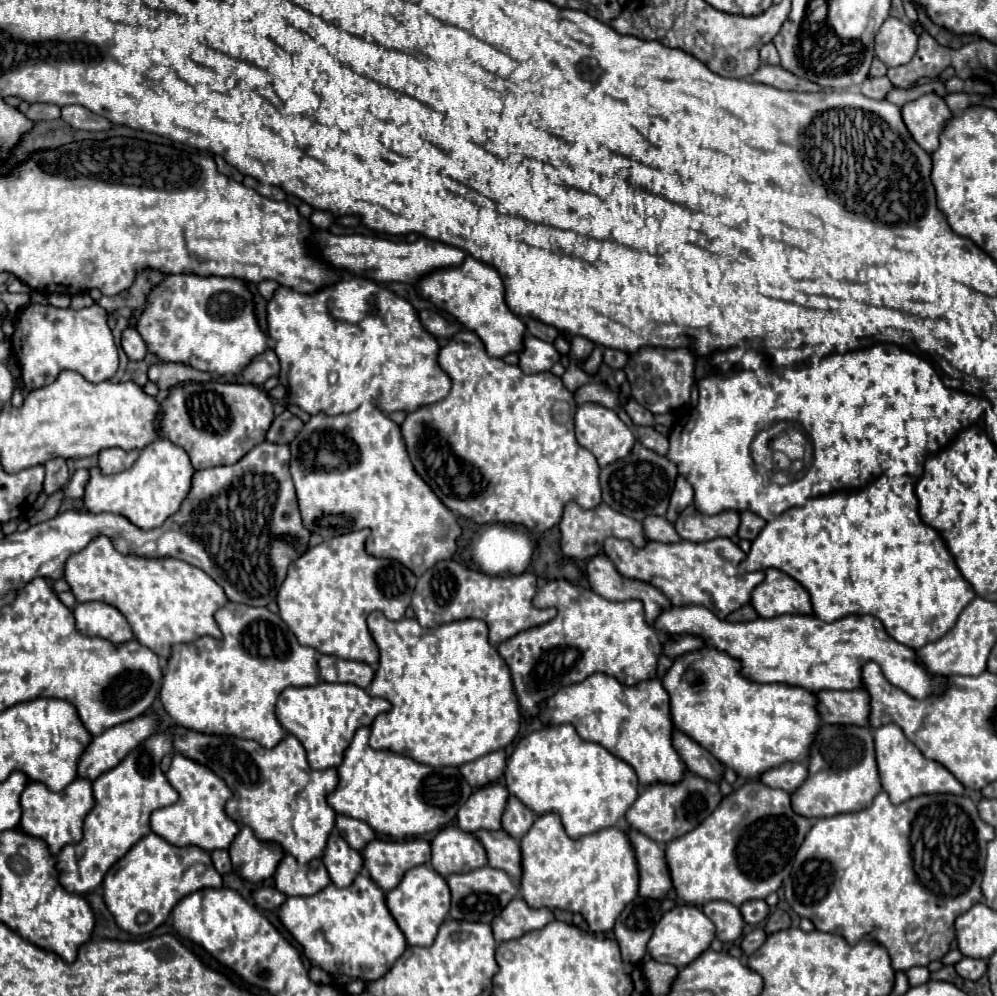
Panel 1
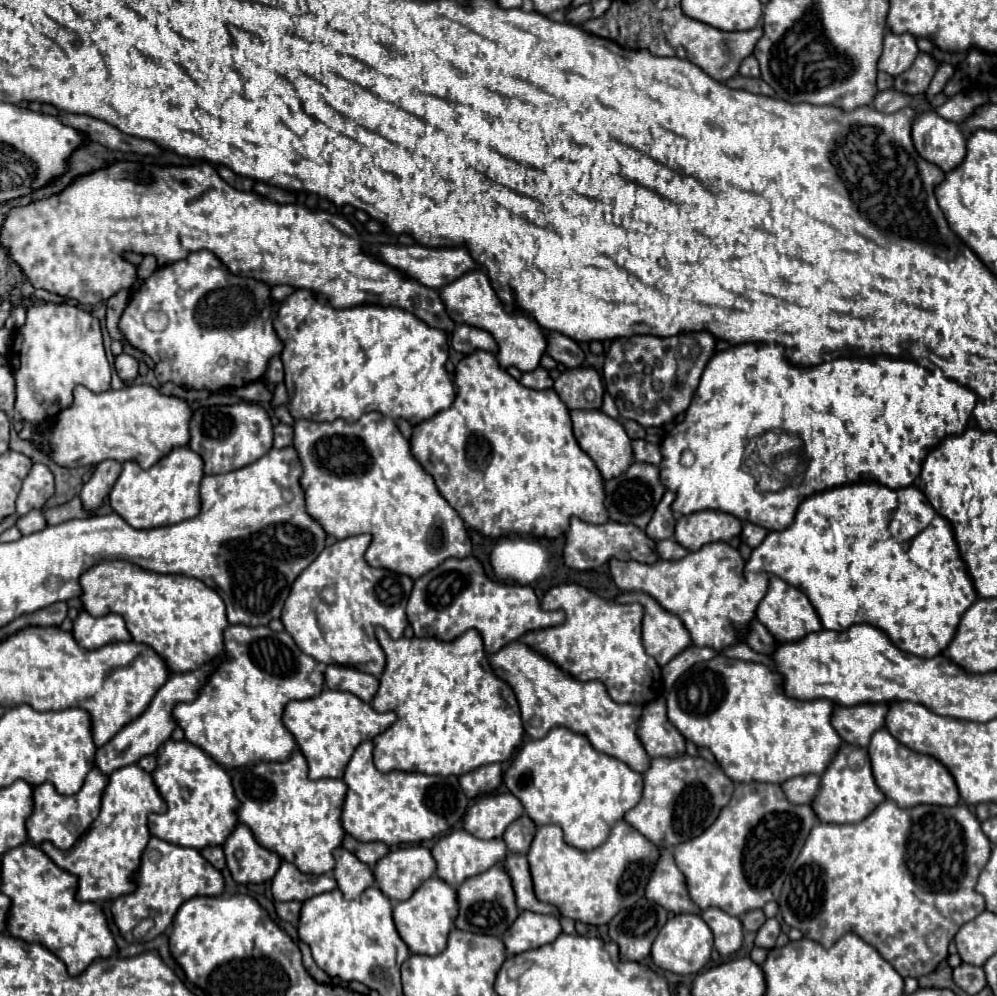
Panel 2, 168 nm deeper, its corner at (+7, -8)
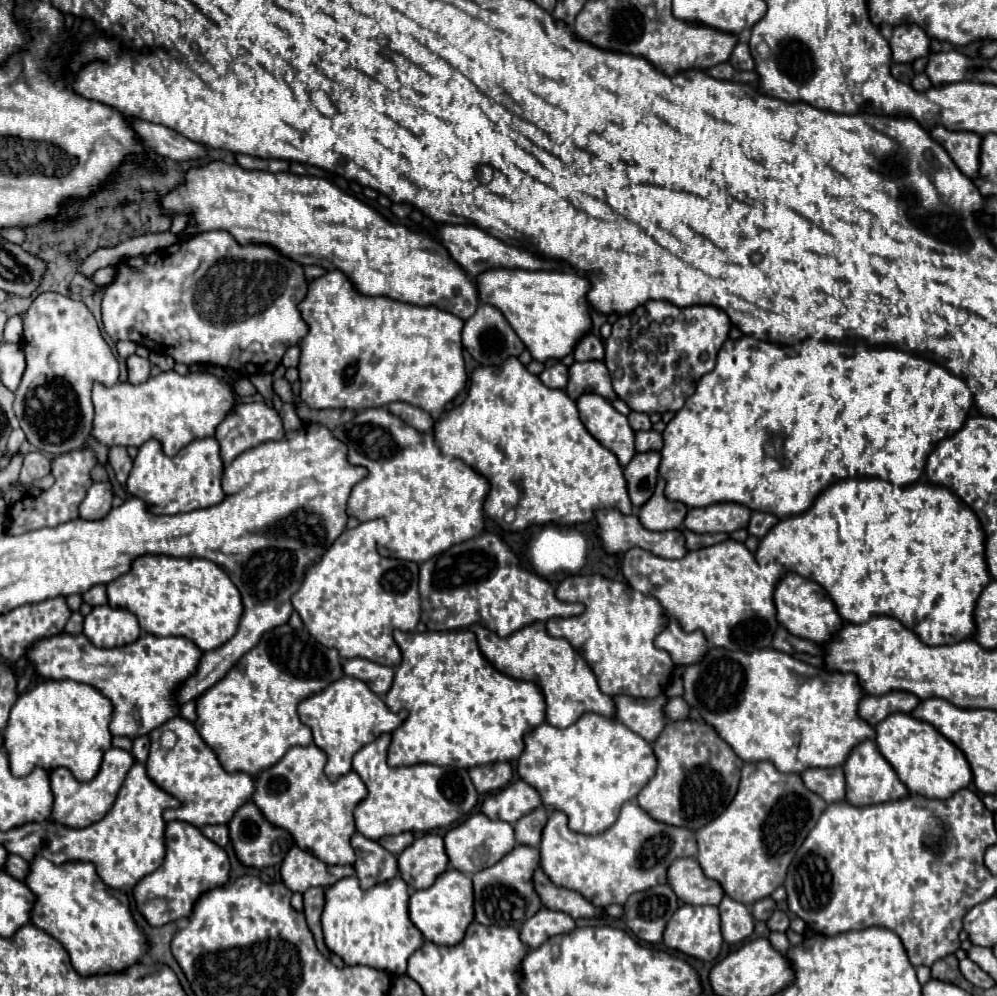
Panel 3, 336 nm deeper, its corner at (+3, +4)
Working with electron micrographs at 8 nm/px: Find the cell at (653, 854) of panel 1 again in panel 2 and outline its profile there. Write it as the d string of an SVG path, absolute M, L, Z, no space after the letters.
M661 848L661 858L649 880L645 896L675 914L703 914L703 910L691 900L685 876L677 868L673 854L667 848Z

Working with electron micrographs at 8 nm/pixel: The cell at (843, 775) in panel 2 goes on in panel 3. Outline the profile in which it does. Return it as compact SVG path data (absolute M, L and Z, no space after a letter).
M871 738L859 742L851 750L851 754L847 756L847 760L843 764L843 772L845 772L845 786L847 786L845 802L849 802L853 806L869 806L869 804L877 804L877 802L889 802L893 798L901 798L901 794L907 794L907 788L901 784L895 770L881 756L877 744Z

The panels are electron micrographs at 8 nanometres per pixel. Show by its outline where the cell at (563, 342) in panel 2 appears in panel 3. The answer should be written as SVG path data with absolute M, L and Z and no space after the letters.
M585 334L585 336L575 344L573 356L575 356L577 362L585 362L585 360L603 360L605 350L603 350L603 344L601 344L601 340L599 340L597 336Z

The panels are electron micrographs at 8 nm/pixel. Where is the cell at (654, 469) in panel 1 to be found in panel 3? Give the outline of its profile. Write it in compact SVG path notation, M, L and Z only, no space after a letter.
M637 452L629 466L625 466L623 476L627 480L627 492L631 498L631 504L635 508L641 508L655 492L657 474L659 474L659 452Z

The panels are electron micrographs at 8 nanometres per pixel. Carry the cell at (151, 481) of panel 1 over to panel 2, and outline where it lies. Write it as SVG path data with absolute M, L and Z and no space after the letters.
M189 446L175 448L151 468L141 468L137 462L125 462L123 470L109 494L111 508L133 528L157 528L189 520L201 510L199 486L203 480L201 456Z

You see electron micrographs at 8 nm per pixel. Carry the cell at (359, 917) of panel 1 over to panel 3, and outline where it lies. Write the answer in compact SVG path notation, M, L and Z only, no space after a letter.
M355 876L343 878L325 890L325 906L321 912L321 928L325 944L347 966L365 964L389 974L405 974L409 956L423 944L421 932L409 920L409 888L395 876L379 882L369 890L361 890Z

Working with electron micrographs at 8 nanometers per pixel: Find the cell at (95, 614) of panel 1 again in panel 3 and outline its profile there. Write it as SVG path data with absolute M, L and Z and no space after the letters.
M95 606L85 616L83 634L95 644L95 646L123 646L129 642L135 642L141 636L141 628L137 624L137 618L123 608L111 608L111 606Z

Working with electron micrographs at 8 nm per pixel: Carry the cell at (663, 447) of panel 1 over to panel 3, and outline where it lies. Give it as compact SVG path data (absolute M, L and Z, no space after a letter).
M655 430L647 432L637 432L635 434L635 448L637 452L649 452L649 450L661 450L663 448L663 438Z

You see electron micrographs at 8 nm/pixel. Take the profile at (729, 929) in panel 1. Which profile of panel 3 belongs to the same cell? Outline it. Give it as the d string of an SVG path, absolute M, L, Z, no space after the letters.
M723 896L723 900L719 902L719 912L721 912L721 932L725 942L737 944L753 932L753 916L745 904L735 902L729 896Z

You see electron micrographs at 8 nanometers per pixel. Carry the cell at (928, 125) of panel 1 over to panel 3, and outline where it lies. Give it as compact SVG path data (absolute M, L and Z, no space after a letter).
M935 126L929 130L931 138L939 142L947 154L953 158L953 162L959 166L959 170L975 178L977 168L979 168L979 146L981 146L981 136L975 132L953 132L947 130L945 126Z

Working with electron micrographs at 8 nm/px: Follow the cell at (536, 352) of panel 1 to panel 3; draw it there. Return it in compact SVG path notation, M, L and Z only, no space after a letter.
M557 362L555 366L551 368L545 368L541 374L539 374L541 382L549 388L565 388L565 366L561 362Z

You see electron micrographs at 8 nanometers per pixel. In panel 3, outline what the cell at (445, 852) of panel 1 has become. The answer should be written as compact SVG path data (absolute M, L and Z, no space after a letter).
M481 812L471 814L467 820L451 828L443 840L445 840L449 864L463 874L475 874L477 870L483 870L485 866L493 866L493 862L499 862L515 846L513 826L509 822L489 820Z

